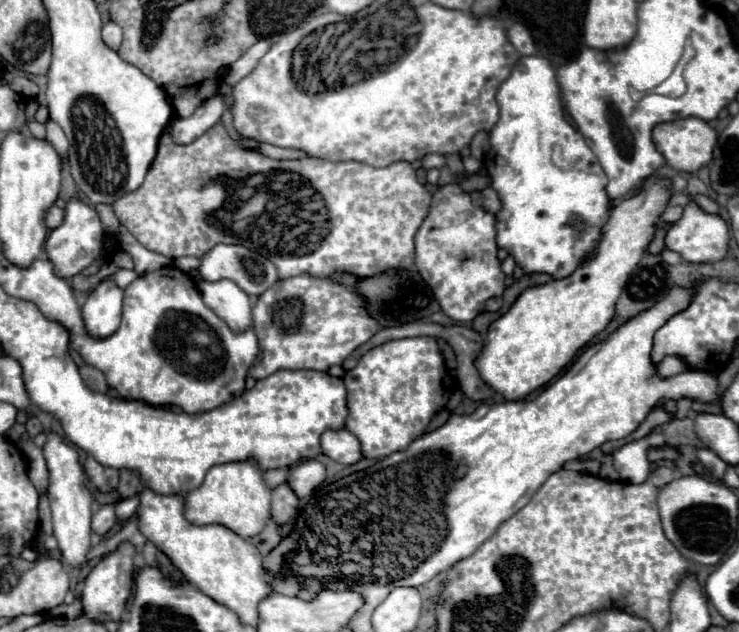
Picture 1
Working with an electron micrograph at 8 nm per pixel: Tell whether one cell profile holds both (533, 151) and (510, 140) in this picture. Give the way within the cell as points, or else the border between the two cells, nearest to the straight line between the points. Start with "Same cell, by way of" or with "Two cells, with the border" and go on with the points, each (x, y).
Same cell, by way of (517, 125), (510, 131)

